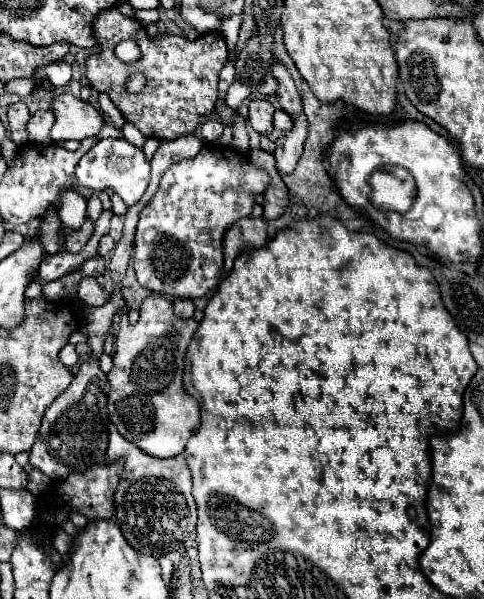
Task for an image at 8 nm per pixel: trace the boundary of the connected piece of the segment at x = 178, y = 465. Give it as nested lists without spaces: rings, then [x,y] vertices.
[[[110,424],[110,446],[106,462],[124,460],[124,476],[114,494],[114,520],[122,530],[126,542],[154,558],[182,550],[190,534],[196,534],[196,504],[190,494],[192,478],[184,456],[158,460],[142,454],[138,446],[126,442],[118,430]]]

